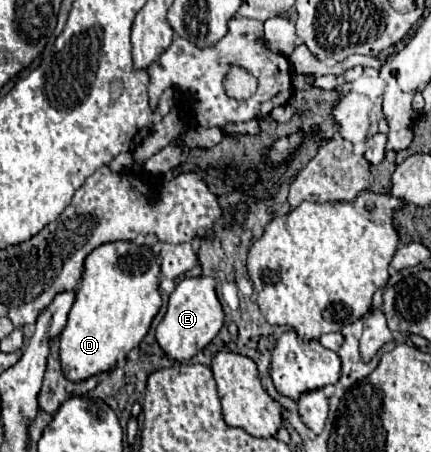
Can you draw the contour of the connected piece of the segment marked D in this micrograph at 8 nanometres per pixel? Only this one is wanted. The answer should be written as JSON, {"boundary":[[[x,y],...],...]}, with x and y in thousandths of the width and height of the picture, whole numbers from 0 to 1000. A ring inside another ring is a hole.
{"boundary":[[[248,535],[197,571],[188,633],[174,646],[174,673],[137,743],[137,788],[146,827],[165,845],[253,823],[271,801],[323,765],[336,748],[378,664],[369,650],[374,571],[313,535]]]}

